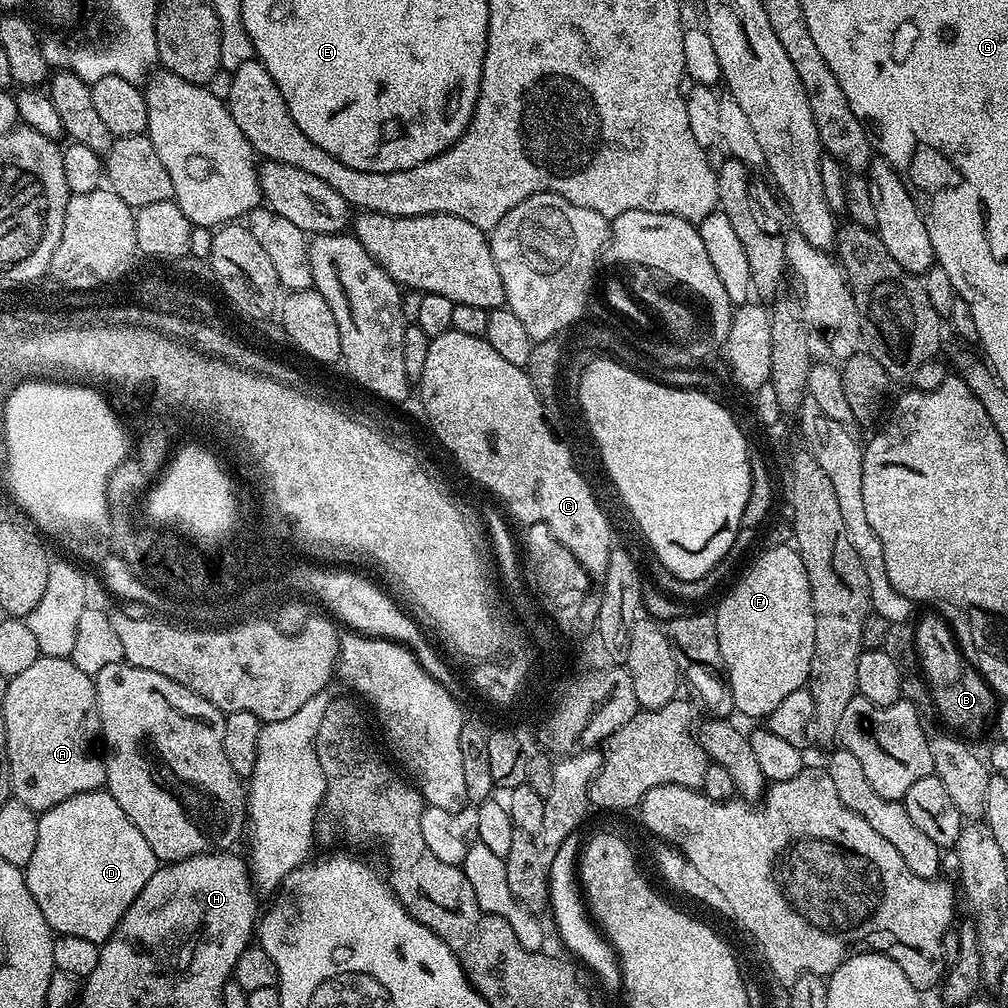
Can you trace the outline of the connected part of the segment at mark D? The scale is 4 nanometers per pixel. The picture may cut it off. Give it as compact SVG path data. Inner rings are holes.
M107 790L83 792L58 806L48 809L38 822L38 843L34 846L34 858L23 869L24 880L28 883L42 918L52 927L53 933L74 938L87 938L89 942L103 945L112 937L113 930L120 925L126 910L138 898L142 886L150 882L156 873L158 861L150 842L142 838L138 826L126 818L122 806Z

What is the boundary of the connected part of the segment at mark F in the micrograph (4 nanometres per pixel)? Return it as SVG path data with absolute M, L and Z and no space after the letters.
M765 547L763 551L749 566L748 573L729 590L728 597L717 606L714 619L735 711L744 716L767 718L782 698L808 683L810 662L814 658L814 610L806 566L802 566L802 558L795 547Z

